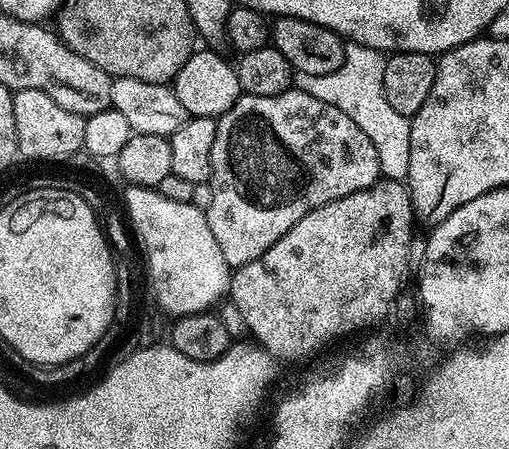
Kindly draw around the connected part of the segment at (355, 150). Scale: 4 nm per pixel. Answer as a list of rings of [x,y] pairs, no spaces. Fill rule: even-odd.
[[[295,87],[287,89],[282,95],[277,97],[259,97],[258,95],[241,95],[216,122],[216,134],[214,135],[214,151],[212,152],[212,179],[213,199],[207,209],[210,232],[214,235],[214,240],[218,242],[218,247],[222,251],[222,259],[226,259],[229,267],[239,267],[258,259],[282,235],[286,235],[293,227],[310,211],[330,203],[334,199],[342,199],[346,195],[356,193],[359,189],[365,189],[378,180],[382,174],[378,163],[378,151],[374,151],[374,143],[370,143],[370,138],[354,123],[354,119],[349,119],[344,112],[338,111],[338,107],[330,107],[330,103],[322,103],[322,99],[314,99],[314,95],[306,95],[301,89]]]

